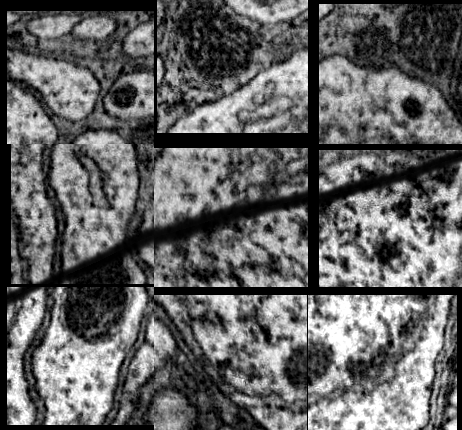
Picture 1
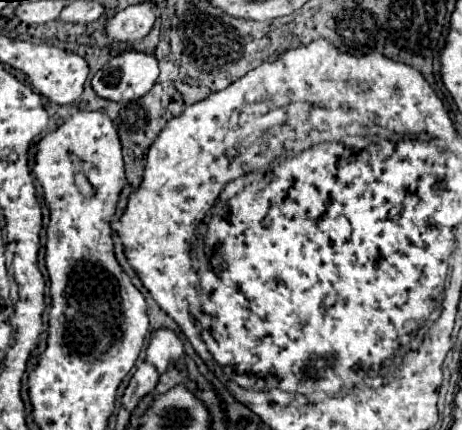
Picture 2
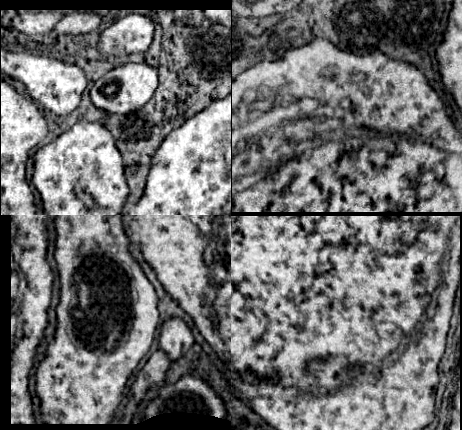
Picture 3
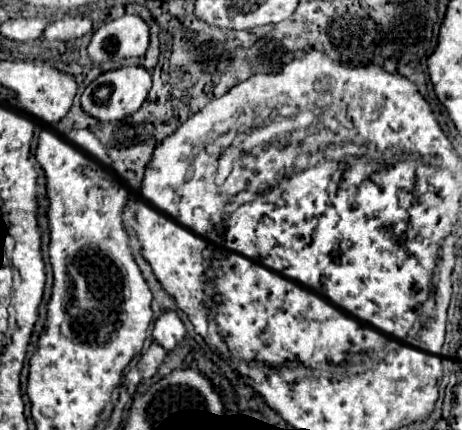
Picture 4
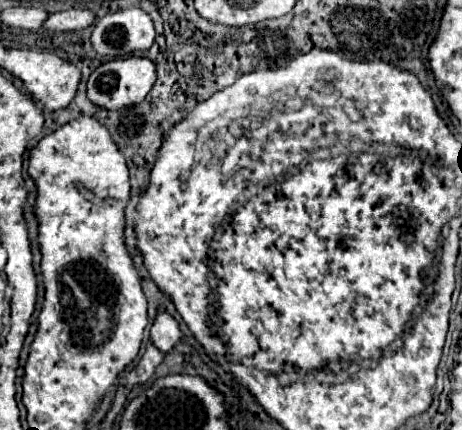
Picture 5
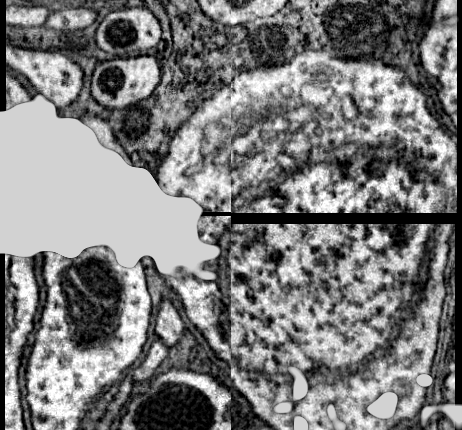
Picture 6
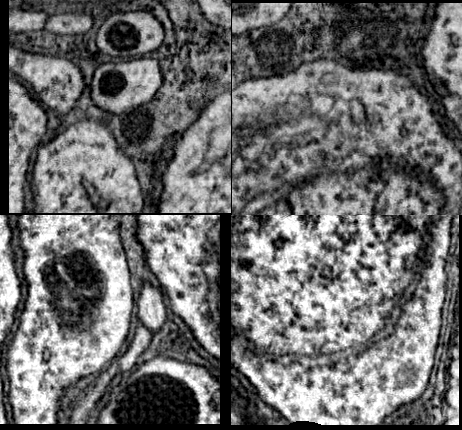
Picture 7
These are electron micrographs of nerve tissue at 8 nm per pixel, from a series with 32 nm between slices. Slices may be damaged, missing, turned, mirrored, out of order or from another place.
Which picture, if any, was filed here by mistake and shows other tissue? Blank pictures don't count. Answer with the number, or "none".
none

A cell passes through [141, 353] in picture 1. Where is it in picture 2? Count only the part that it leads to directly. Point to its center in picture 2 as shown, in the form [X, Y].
[145, 380]

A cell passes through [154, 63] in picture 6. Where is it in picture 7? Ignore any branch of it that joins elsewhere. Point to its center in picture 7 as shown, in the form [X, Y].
[116, 87]

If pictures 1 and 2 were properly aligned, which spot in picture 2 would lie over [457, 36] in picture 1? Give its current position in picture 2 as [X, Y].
[443, 20]

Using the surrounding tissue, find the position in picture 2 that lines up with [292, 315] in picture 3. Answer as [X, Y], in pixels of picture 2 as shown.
[294, 314]

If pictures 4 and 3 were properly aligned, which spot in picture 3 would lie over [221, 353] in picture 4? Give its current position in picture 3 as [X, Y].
[227, 356]

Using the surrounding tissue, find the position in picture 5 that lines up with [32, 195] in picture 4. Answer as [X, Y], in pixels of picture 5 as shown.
[26, 207]

